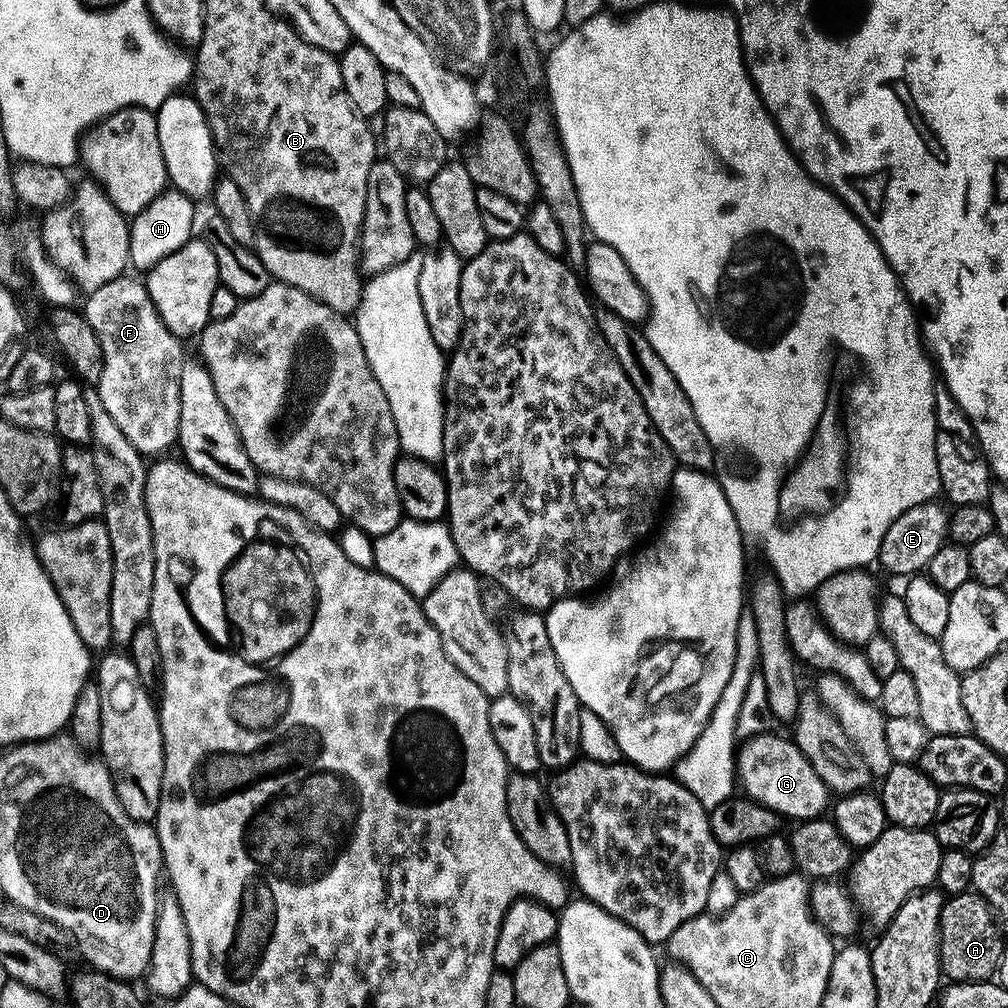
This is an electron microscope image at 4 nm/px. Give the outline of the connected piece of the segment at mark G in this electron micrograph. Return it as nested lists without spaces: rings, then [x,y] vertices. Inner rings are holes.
[[[776,735],[752,736],[739,745],[736,754],[739,787],[751,799],[779,812],[781,817],[793,816],[793,821],[796,822],[817,819],[823,813],[820,811],[829,807],[828,788],[822,778],[814,774],[814,766],[810,766],[810,762],[800,753],[796,743]]]

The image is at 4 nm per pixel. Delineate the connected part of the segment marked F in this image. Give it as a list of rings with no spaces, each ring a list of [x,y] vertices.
[[[123,276],[106,282],[105,286],[100,286],[98,290],[89,293],[85,300],[86,304],[82,306],[82,311],[97,335],[99,345],[102,346],[102,374],[96,383],[102,406],[141,455],[158,456],[165,453],[162,451],[171,445],[173,447],[179,439],[177,432],[181,413],[181,387],[178,378],[181,377],[182,366],[186,359],[179,337],[173,335],[162,322],[149,296],[147,285],[141,279],[138,281],[130,276]]]

